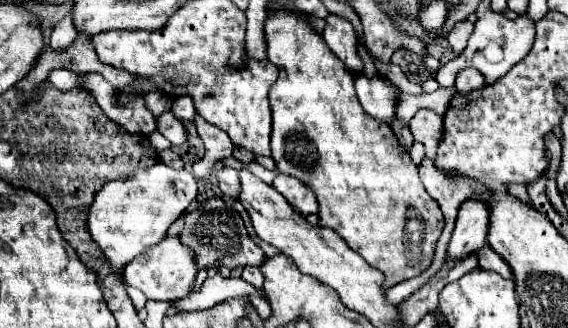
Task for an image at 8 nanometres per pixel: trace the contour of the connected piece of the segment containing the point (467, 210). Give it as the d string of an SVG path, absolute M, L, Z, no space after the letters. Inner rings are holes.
M471 196L467 198L457 214L455 230L447 248L447 254L453 258L463 258L481 250L487 242L487 226L489 226L491 208L483 198Z

